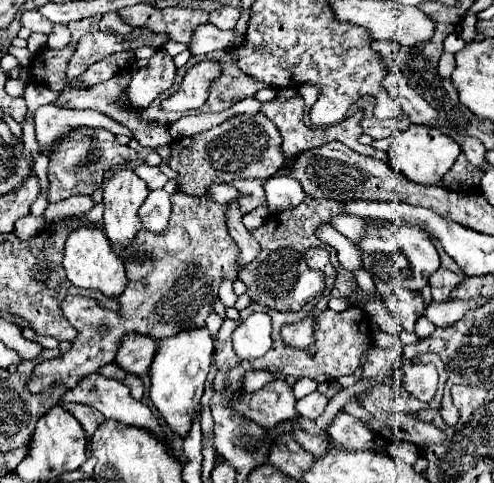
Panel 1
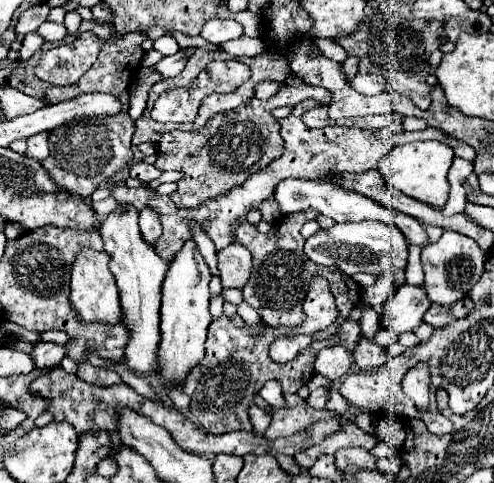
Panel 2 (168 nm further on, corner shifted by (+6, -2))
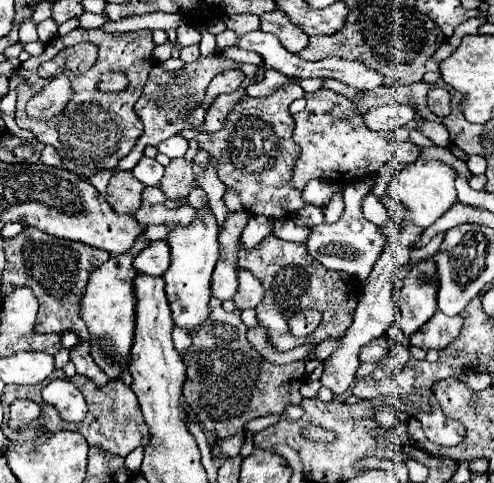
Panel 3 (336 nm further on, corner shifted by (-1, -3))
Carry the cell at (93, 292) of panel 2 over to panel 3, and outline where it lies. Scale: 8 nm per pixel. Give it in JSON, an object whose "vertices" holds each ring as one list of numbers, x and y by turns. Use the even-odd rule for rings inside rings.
{"vertices":[[150,225,140,237,140,243,134,245,132,253,124,255,110,255,110,259,92,273,86,293,80,303,80,317,88,325,90,333,90,355,94,363,106,373,110,381,122,379,130,365,130,349,134,341,134,327,136,327,136,293,134,293,134,277,136,269,132,267,134,257,142,251,148,241,152,239,166,239,168,227,166,225]]}

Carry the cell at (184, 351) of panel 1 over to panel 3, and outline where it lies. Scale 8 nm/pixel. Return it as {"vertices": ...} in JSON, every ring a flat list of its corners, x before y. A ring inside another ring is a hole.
{"vertices":[[210,207,204,211,198,211,192,223,188,225,176,225,168,237,166,243,170,247,170,269,164,273,166,281,166,297,172,311,172,319,176,325,184,327,188,333,196,327,200,327,206,321,208,315,208,301,210,301,210,275,218,261,218,221,212,215]]}

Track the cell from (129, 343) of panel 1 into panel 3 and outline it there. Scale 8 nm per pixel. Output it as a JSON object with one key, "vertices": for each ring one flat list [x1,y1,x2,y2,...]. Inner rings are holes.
{"vertices":[[24,227,24,231,14,239,4,239,4,253,6,267,2,273,2,291,8,293,12,291,12,287,30,287,34,291,40,303,36,333,44,335,74,331,82,341,88,341,88,329,80,319,80,297,86,291,90,273,104,261,108,261,110,253,78,245,74,241,56,239,34,227]]}

